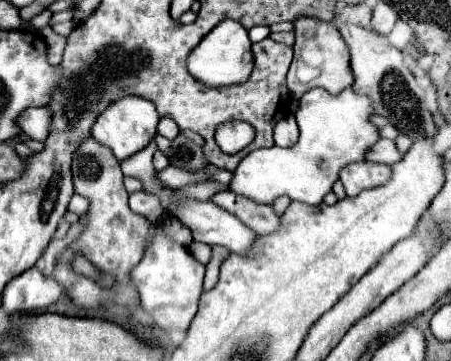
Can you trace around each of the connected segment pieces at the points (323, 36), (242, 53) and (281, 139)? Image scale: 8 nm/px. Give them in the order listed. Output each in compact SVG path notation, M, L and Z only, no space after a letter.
M303 17L293 21L295 25L295 57L287 75L287 89L295 99L301 99L309 89L323 87L331 95L337 95L335 91L343 91L349 85L353 85L353 73L349 65L349 49L345 41L341 39L341 33L333 29L331 23L323 23L311 17Z
M233 19L221 21L221 25L207 33L207 37L189 53L187 69L199 83L215 89L245 83L253 71L253 51L247 29Z
M289 115L275 125L275 145L293 147L297 139L299 139L299 127L295 121L295 115Z

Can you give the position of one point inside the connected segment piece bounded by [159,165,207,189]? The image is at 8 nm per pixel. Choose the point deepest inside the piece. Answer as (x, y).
(175, 178)

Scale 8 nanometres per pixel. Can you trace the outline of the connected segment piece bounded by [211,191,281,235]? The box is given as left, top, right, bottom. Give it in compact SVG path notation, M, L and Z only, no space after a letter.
M221 191L211 197L215 205L221 209L233 213L239 217L249 229L253 229L257 235L269 235L279 229L279 215L273 211L271 205L255 203L243 195L235 195L233 191Z

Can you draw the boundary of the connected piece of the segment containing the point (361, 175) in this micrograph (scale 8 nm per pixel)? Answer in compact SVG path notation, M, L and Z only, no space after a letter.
M351 163L345 169L341 169L339 179L343 181L347 197L355 197L365 189L373 189L377 185L383 185L391 177L391 167L381 163Z

